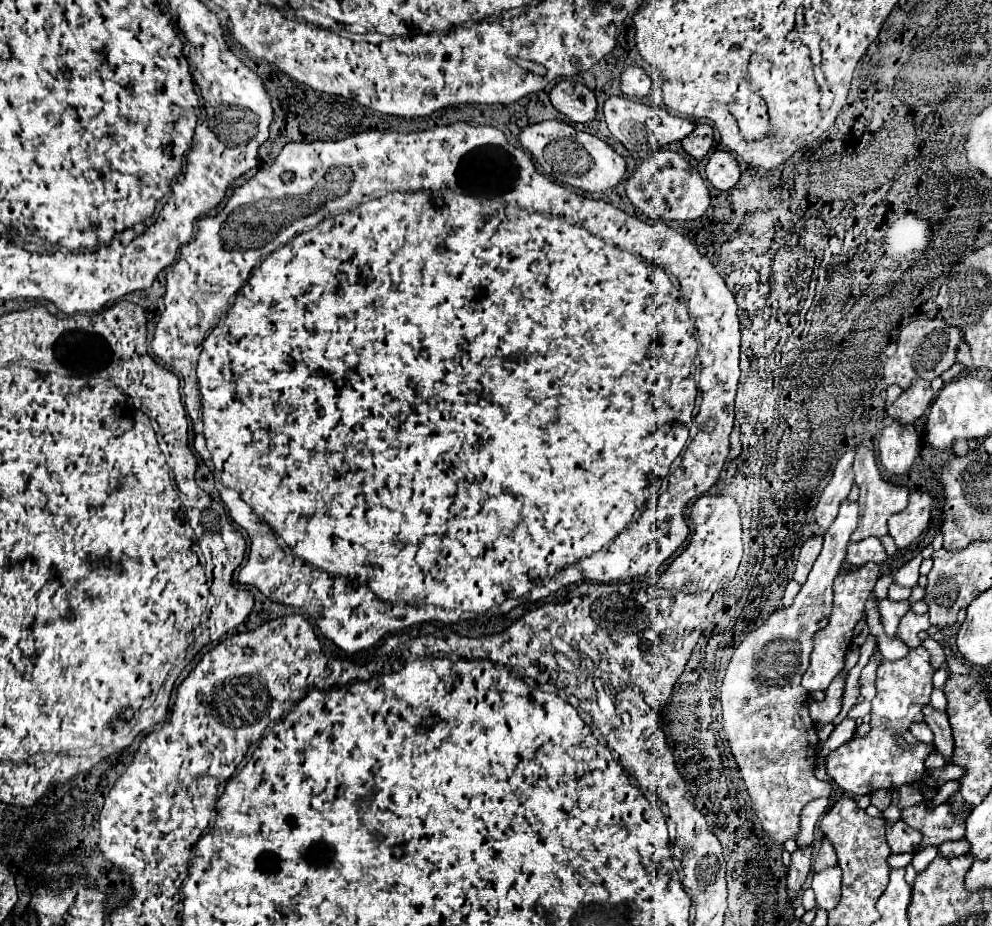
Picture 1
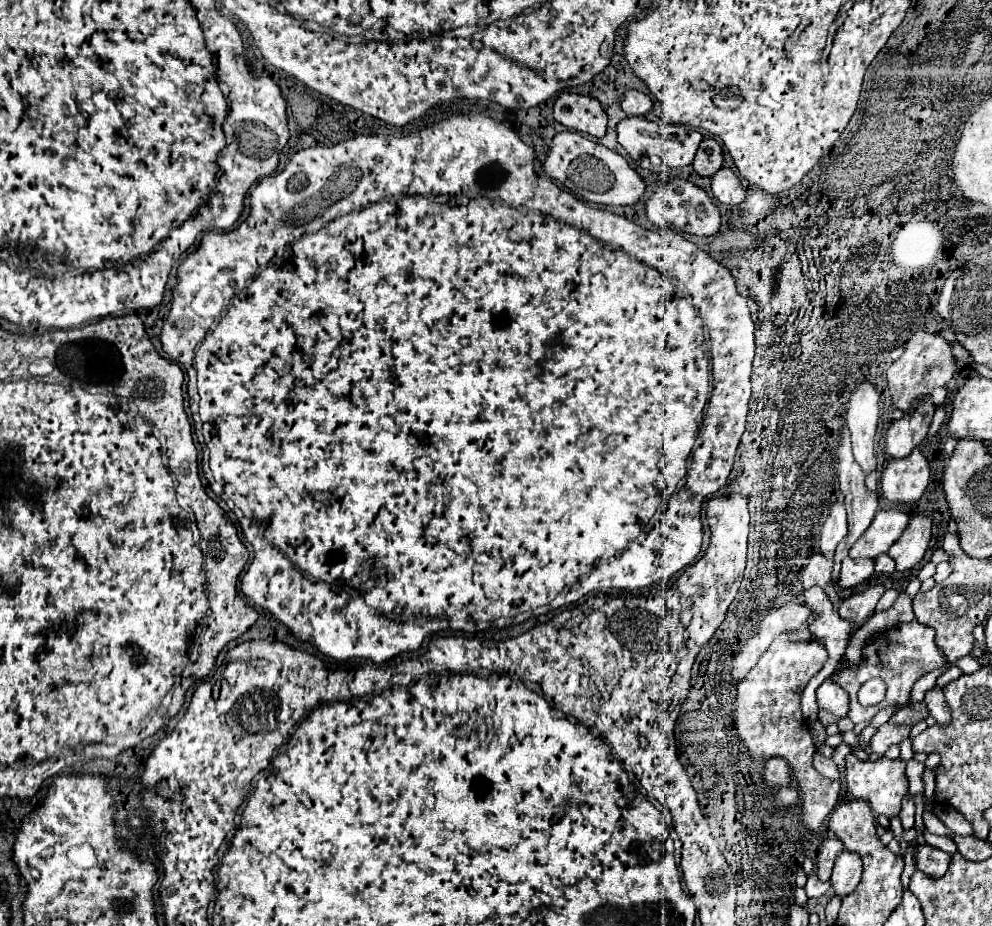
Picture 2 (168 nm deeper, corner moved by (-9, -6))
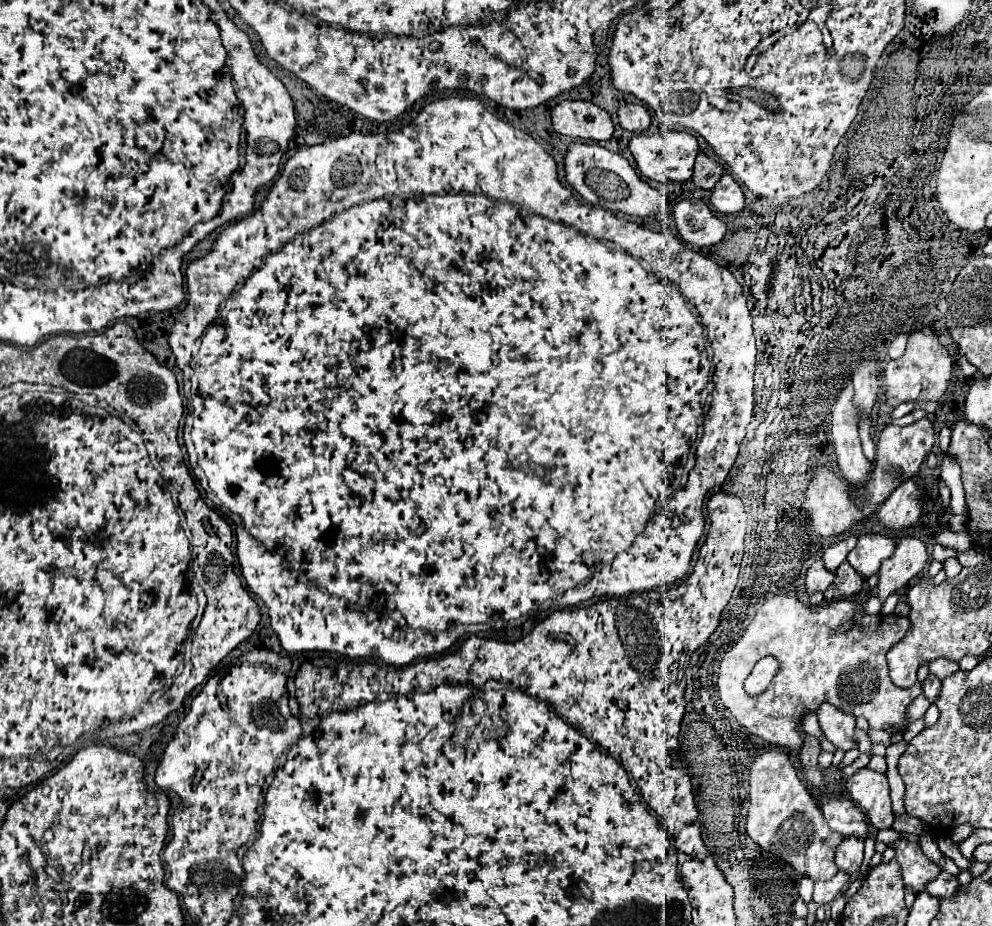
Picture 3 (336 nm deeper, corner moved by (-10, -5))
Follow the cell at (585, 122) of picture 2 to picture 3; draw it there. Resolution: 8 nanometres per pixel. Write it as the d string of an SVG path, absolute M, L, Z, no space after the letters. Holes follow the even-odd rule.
M561 101L551 111L551 119L561 135L593 141L607 141L613 135L609 113L591 101Z

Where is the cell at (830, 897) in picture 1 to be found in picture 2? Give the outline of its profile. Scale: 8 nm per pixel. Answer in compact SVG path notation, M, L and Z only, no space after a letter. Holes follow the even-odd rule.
M844 850L838 860L834 862L834 870L832 870L832 888L838 896L848 896L850 892L854 892L854 888L858 886L862 876L862 860L858 854Z

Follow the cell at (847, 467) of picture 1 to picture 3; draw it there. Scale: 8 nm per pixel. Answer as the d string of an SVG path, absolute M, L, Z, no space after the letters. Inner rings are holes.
M845 537L845 539L839 539L837 543L829 545L825 551L823 551L823 563L829 571L837 571L837 567L845 561L847 553L855 547L857 543L857 537Z

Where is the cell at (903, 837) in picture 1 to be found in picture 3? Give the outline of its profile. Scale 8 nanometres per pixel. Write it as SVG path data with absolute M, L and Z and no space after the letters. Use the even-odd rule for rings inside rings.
M941 871L931 883L927 883L925 891L935 895L935 897L951 897L955 891L959 889L959 881L955 875L949 875L945 871Z

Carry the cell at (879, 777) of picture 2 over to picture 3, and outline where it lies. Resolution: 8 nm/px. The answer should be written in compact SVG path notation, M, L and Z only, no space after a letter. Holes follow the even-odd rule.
M869 767L859 769L847 779L847 791L853 801L867 813L875 829L889 829L895 821L889 799L889 783L885 773Z

